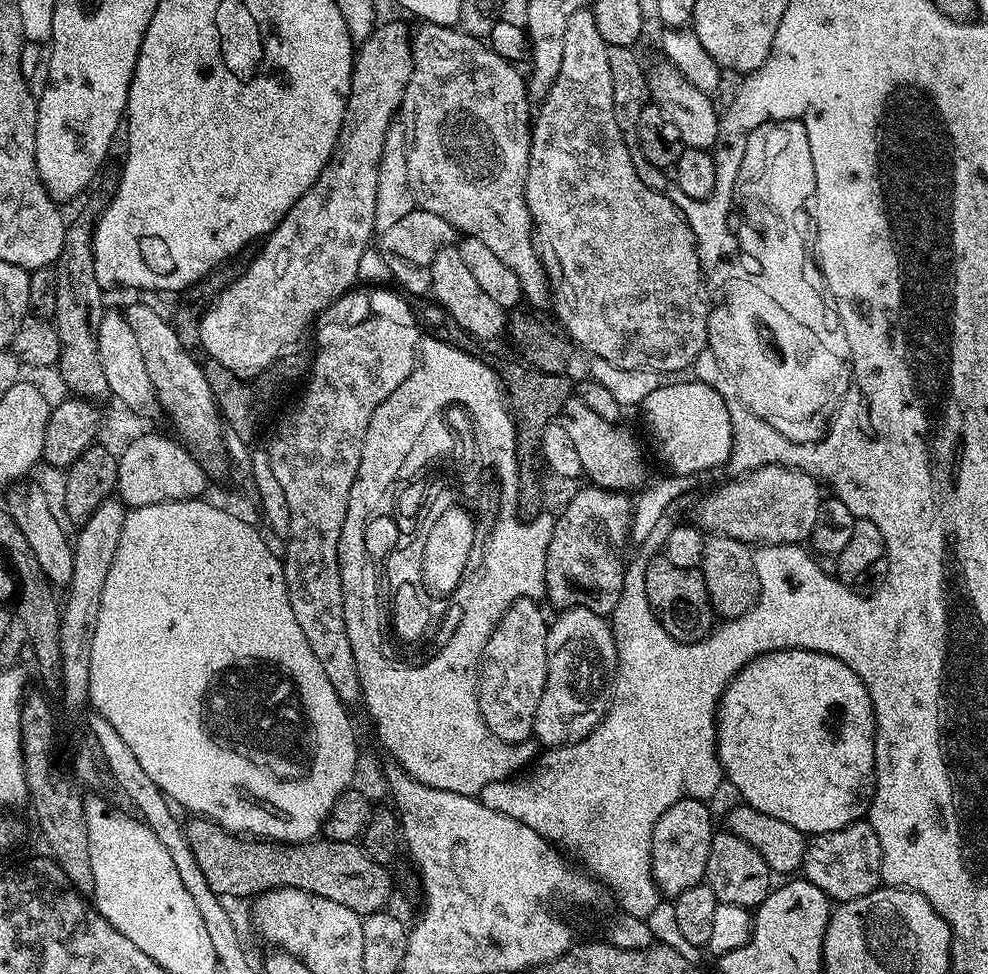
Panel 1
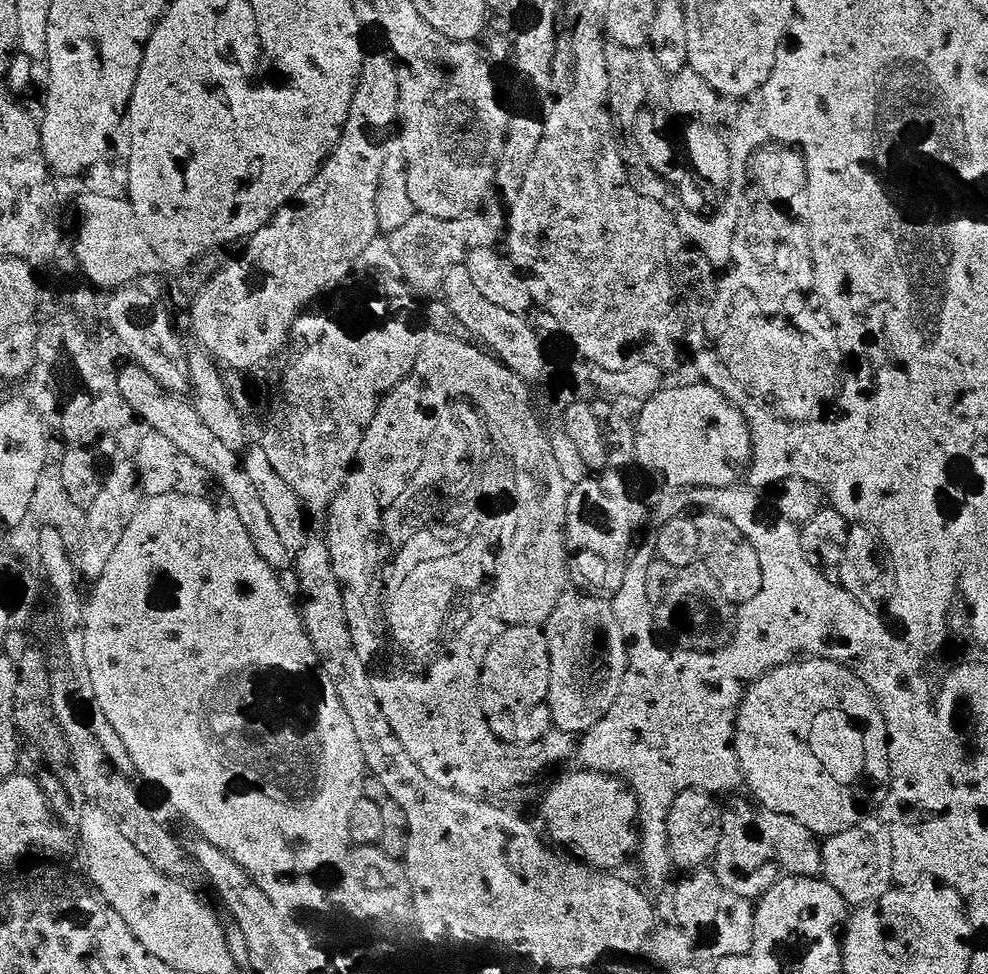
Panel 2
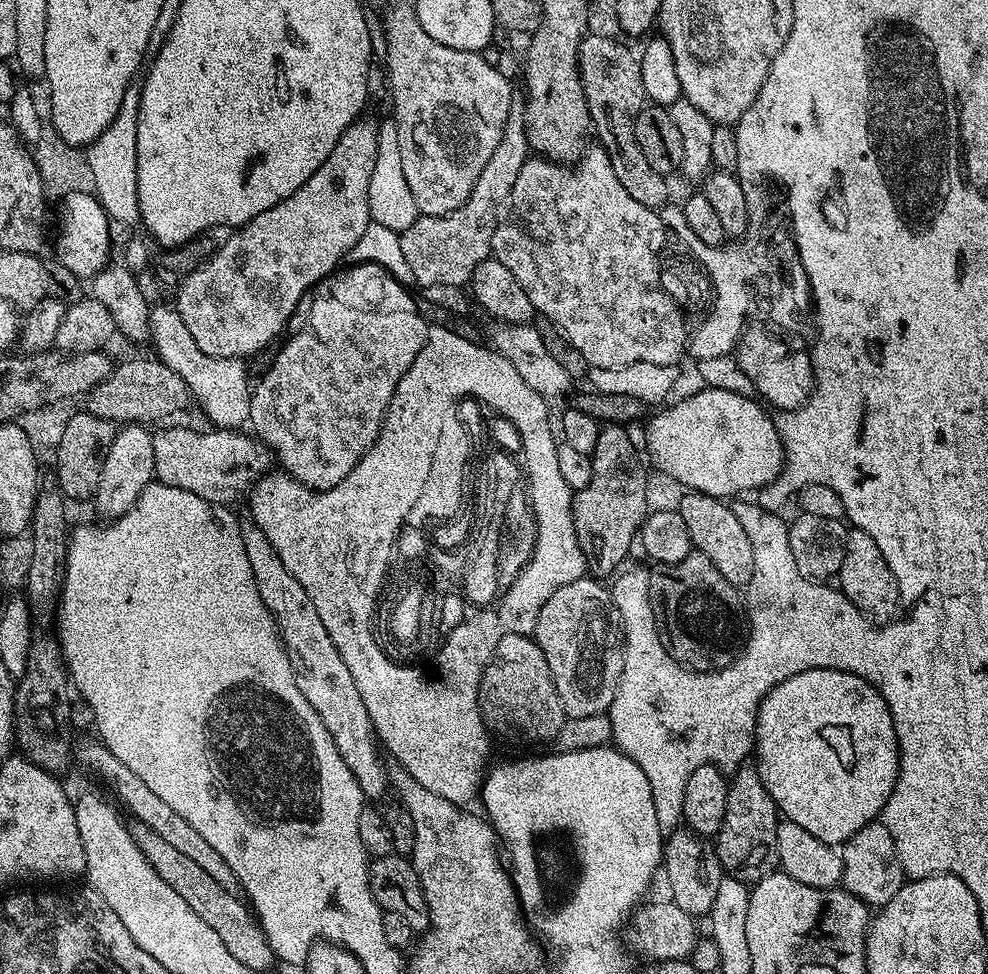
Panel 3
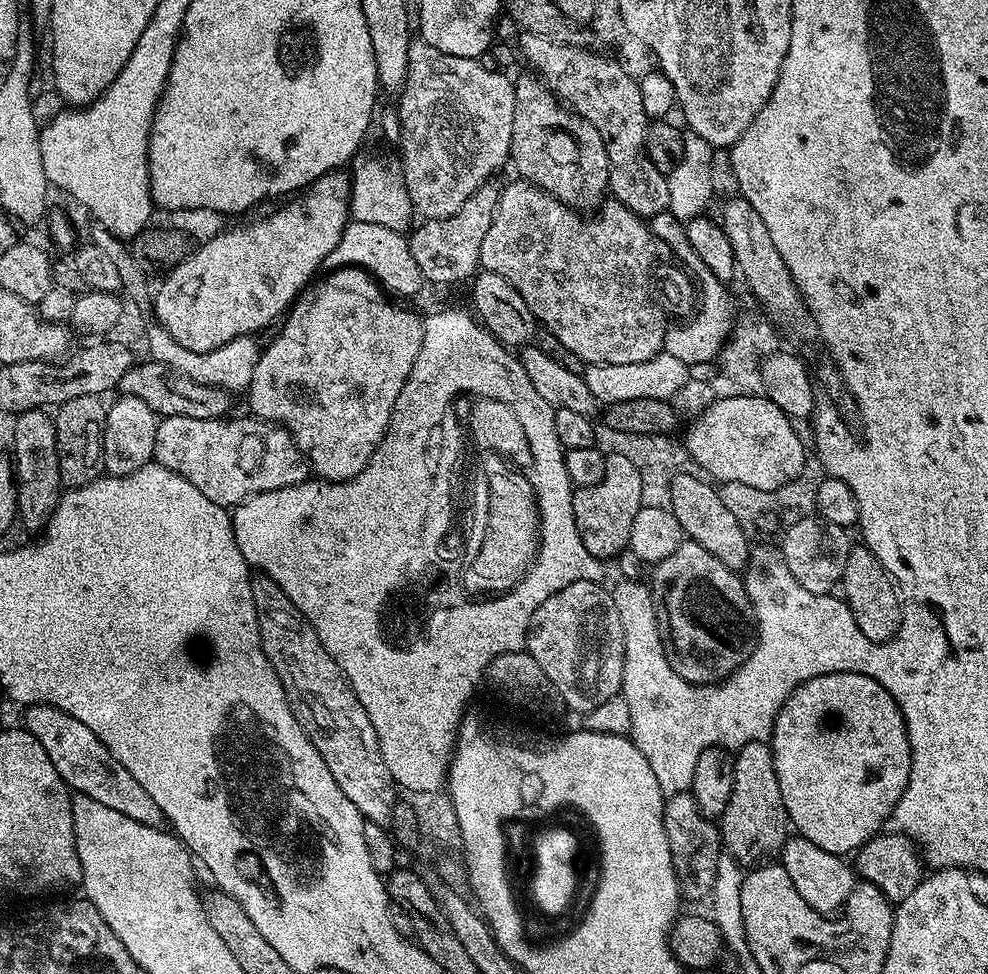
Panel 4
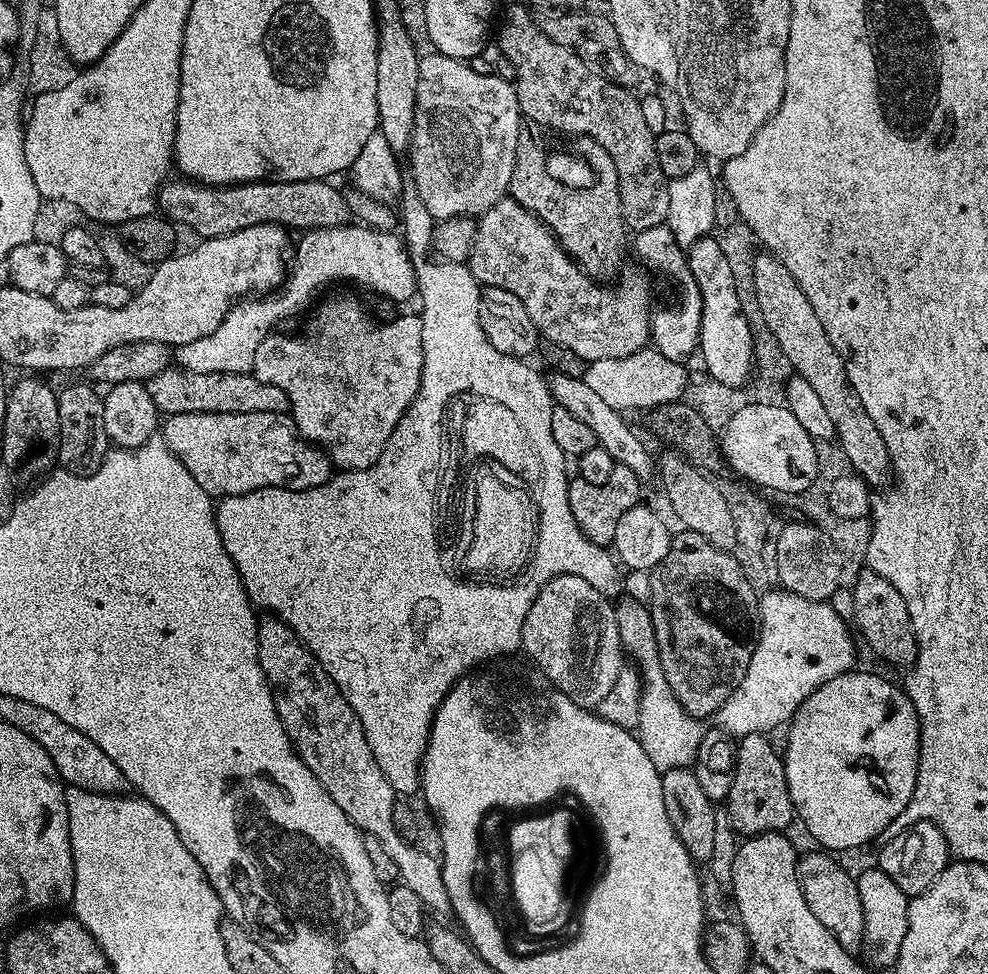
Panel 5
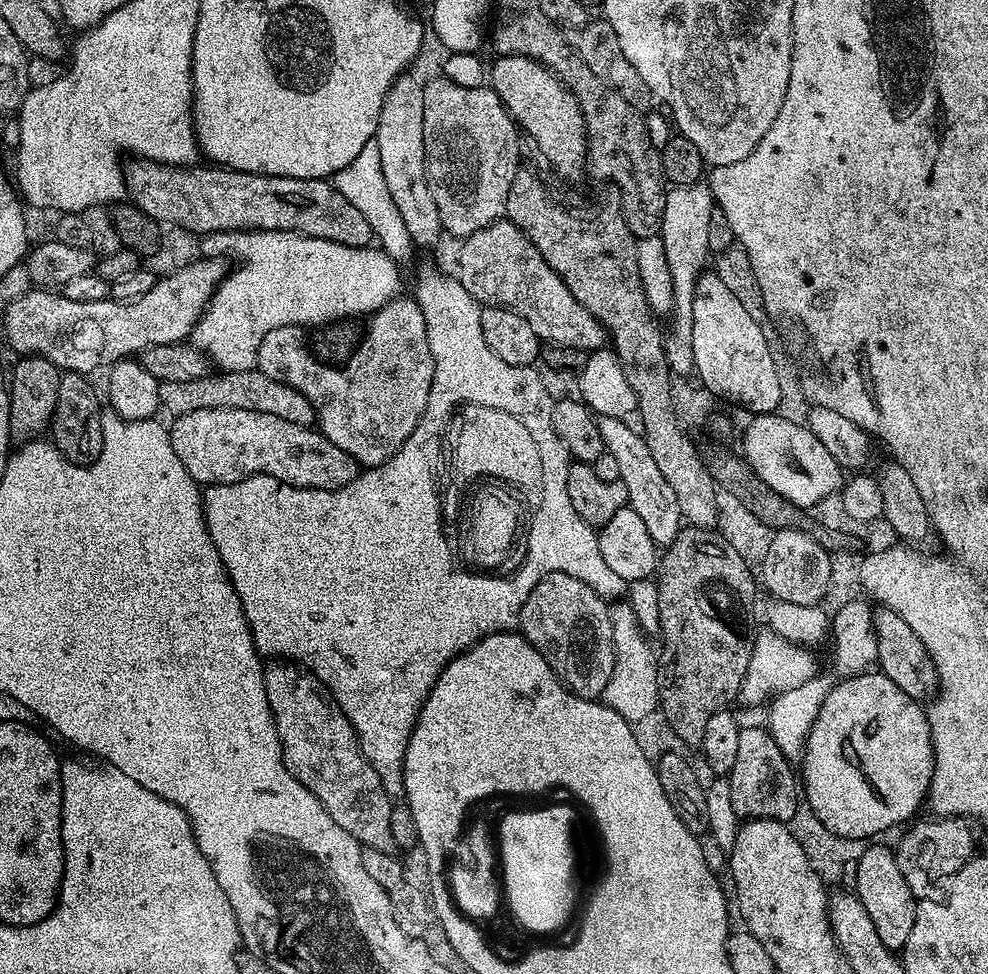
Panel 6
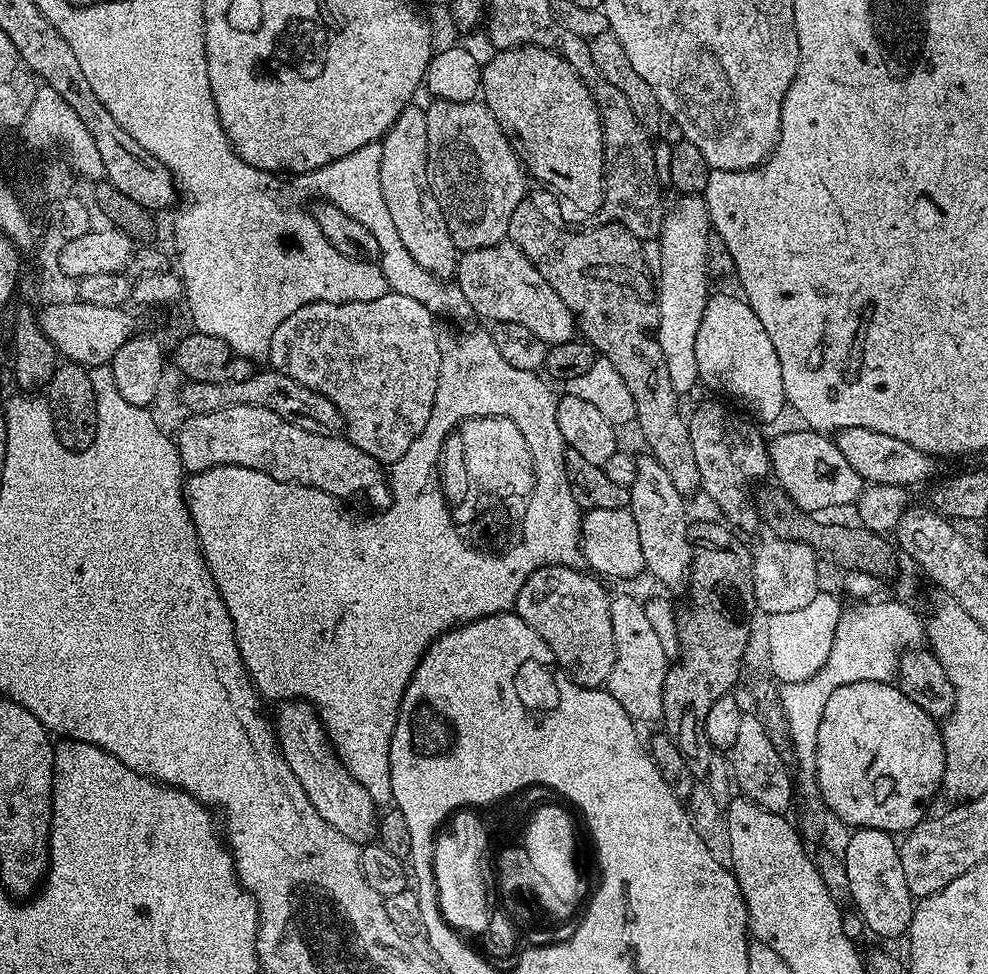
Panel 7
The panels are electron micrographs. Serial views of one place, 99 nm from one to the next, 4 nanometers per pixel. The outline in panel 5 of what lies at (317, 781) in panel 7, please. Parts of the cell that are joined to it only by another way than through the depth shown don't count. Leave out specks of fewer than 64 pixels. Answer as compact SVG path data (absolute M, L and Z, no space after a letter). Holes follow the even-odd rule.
M271 614L259 621L256 641L258 662L276 697L276 712L306 766L322 782L346 818L350 818L364 836L378 838L378 842L386 846L398 866L399 883L414 890L429 913L451 913L446 882L442 882L440 860L423 852L419 843L402 838L394 826L398 794L390 786L386 774L382 774L366 742L358 714L328 677L323 663L296 637L293 628Z

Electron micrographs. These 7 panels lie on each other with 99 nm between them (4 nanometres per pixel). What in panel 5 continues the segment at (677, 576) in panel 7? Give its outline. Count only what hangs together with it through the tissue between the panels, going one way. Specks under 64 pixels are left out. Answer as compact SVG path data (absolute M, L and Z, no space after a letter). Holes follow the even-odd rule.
M555 374L551 377L550 387L553 401L559 407L570 410L570 414L574 414L574 418L581 420L584 425L590 426L590 430L594 430L596 435L597 445L608 451L610 458L614 458L617 464L630 466L630 470L634 470L634 474L642 482L648 482L651 476L653 479L654 456L652 460L647 446L640 441L639 434L624 421L626 416L623 411L614 409L605 403L592 387L586 386L584 379L570 378L566 374Z

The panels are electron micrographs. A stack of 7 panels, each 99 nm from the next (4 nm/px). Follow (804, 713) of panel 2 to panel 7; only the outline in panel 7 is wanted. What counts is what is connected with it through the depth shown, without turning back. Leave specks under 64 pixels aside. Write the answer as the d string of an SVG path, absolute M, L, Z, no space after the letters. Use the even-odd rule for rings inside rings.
M850 682L846 686L838 686L830 698L826 698L826 706L822 710L822 722L818 722L818 734L816 735L816 773L818 774L818 786L820 796L825 806L849 829L873 828L889 834L903 834L909 832L920 820L925 819L928 807L932 804L936 792L941 791L944 782L944 734L941 725L926 710L922 710L895 683L889 682Z

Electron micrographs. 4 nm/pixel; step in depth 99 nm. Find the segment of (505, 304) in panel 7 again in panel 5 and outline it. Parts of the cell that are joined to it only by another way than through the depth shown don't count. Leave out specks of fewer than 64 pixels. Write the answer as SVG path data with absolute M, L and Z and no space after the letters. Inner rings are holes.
M499 200L479 217L476 241L472 244L472 254L466 263L472 269L474 278L484 288L510 290L510 294L514 294L514 298L518 298L518 302L526 306L526 314L530 314L536 331L547 343L566 346L566 350L574 350L578 358L589 362L626 358L642 351L649 343L650 307L648 308L647 278L640 272L625 271L615 281L614 286L605 286L592 280L568 257L553 232L517 200Z

